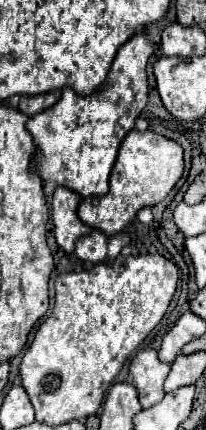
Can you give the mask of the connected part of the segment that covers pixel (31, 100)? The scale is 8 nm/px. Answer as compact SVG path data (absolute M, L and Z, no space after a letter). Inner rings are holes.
M24 95L24 97L20 97L18 109L30 117L34 113L44 111L44 99L46 99L46 95Z

